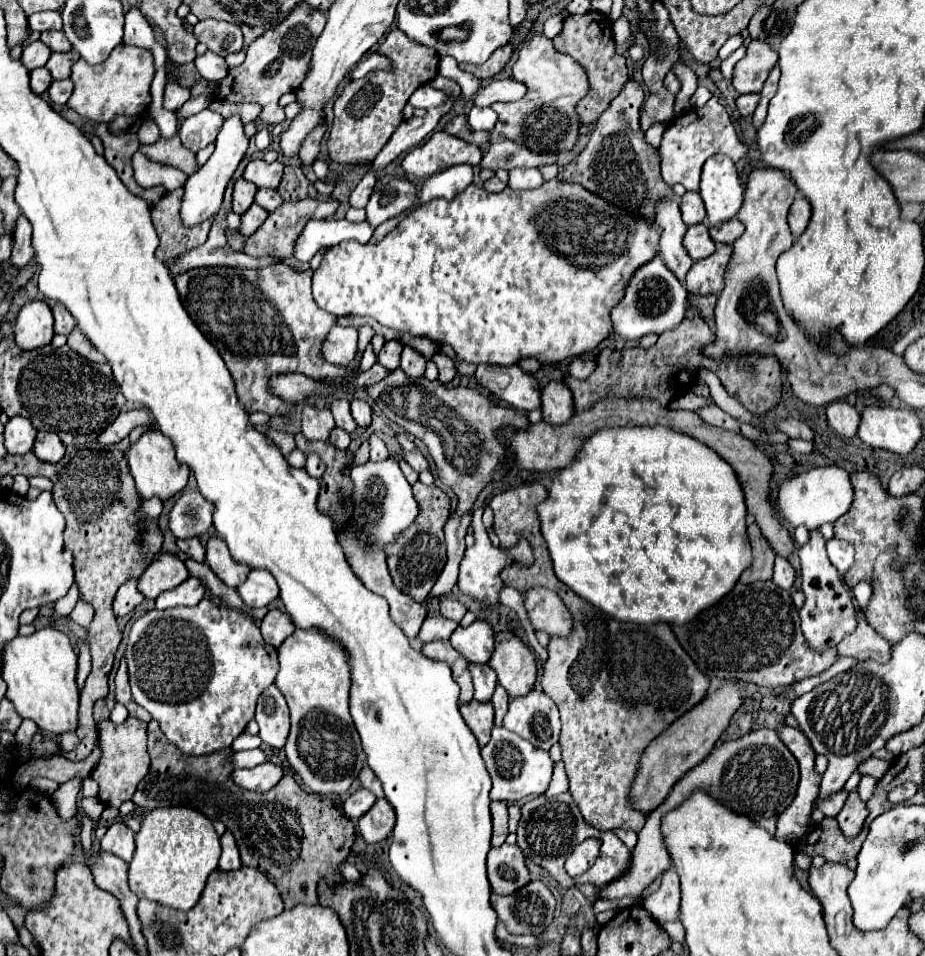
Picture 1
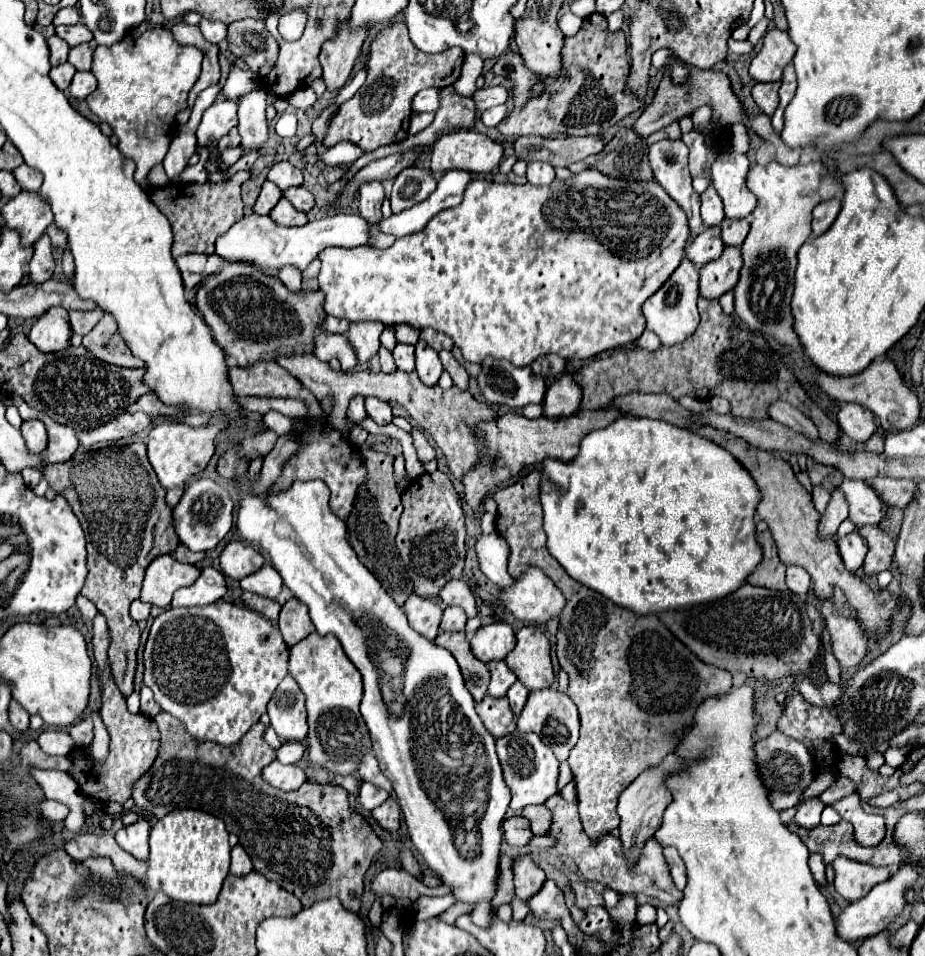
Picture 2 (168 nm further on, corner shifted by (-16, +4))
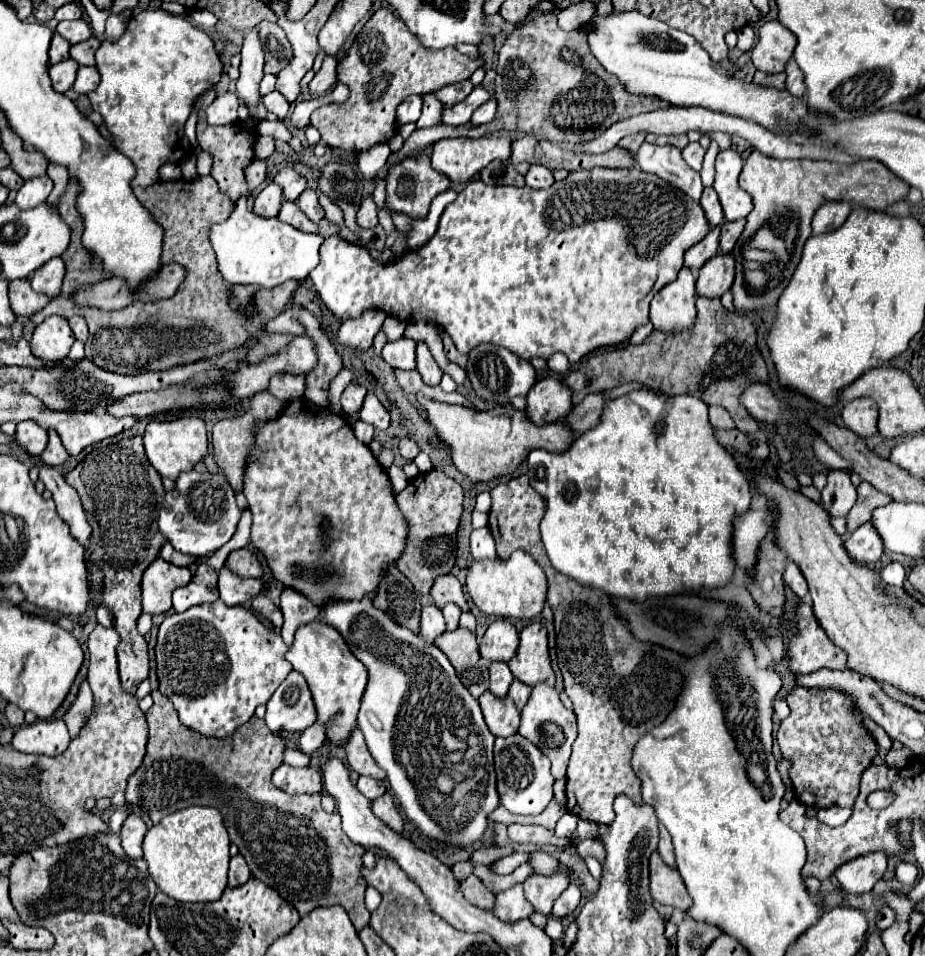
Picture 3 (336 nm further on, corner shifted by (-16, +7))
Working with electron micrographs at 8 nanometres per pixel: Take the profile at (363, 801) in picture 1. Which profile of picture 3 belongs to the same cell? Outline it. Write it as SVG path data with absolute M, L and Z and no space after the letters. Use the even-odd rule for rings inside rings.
M360 776L356 786L358 786L358 790L360 790L370 802L376 800L376 798L380 798L380 796L386 792L386 782L374 780L374 778L370 778L370 776Z

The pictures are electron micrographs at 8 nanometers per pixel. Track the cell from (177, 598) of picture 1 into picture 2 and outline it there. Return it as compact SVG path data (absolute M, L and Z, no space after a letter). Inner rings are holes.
M204 567L196 583L190 587L182 587L174 593L172 607L196 607L196 605L210 605L226 593L224 575L216 567Z

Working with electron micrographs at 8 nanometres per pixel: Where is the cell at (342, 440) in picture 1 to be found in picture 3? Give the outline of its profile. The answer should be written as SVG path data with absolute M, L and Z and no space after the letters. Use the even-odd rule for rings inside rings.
M358 420L358 422L356 422L352 428L354 428L354 434L356 434L356 438L358 438L360 442L368 444L368 442L372 440L372 432L374 432L374 428L372 428L372 426L368 426L366 422Z

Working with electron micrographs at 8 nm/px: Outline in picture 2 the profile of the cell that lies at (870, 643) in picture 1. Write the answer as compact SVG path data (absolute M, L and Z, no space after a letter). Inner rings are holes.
M834 611L822 615L830 643L832 643L832 653L838 659L840 667L856 667L864 657L866 657L866 645L868 639L864 637L860 625L854 619L842 617Z

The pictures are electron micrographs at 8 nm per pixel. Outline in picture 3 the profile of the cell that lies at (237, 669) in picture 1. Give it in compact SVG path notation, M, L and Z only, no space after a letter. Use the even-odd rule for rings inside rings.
M220 600L212 604L192 606L182 614L170 614L158 628L158 642L154 652L160 684L158 690L172 700L180 722L190 730L214 738L228 738L242 724L246 724L254 716L256 706L266 704L280 682L292 670L290 662L284 658L288 646L276 630L264 626L254 612L242 606L226 606Z

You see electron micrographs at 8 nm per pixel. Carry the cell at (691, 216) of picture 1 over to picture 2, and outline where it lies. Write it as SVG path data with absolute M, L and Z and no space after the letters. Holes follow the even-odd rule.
M708 187L700 197L702 197L702 223L706 227L720 225L724 219L724 209L718 193L712 187Z

